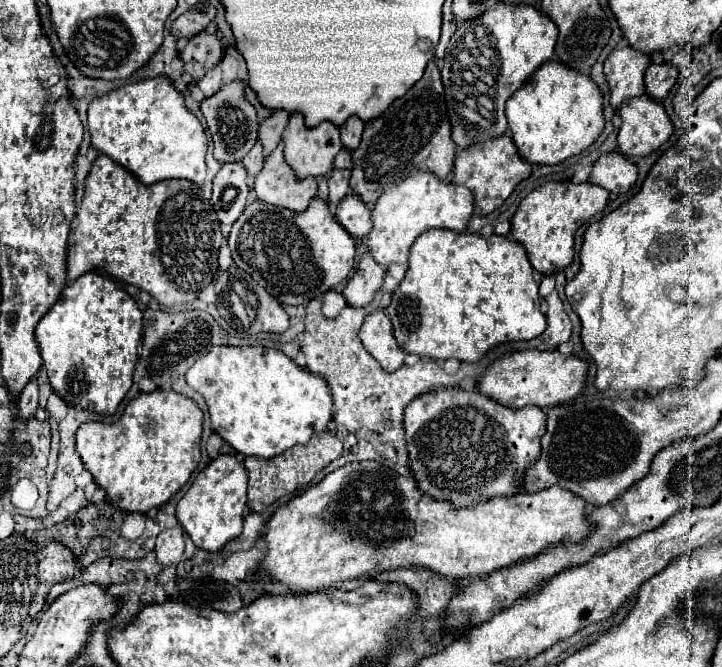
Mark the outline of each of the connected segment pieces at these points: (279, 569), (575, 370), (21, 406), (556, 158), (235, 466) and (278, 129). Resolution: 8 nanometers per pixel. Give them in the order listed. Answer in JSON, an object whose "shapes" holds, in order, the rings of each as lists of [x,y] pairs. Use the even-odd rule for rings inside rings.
{"shapes":[[[[348,463],[346,467],[328,473],[320,483],[308,487],[304,493],[292,497],[274,513],[264,533],[268,553],[260,571],[286,585],[292,593],[314,593],[338,587],[342,581],[356,577],[372,579],[378,571],[398,567],[424,567],[456,579],[480,577],[534,557],[548,549],[548,545],[562,543],[566,537],[570,541],[584,539],[592,531],[586,521],[584,507],[584,499],[578,499],[560,487],[536,493],[520,491],[510,497],[492,497],[478,505],[454,507],[450,501],[436,501],[430,495],[420,493],[414,477],[402,477],[382,463]]],[[[524,349],[508,353],[502,359],[494,361],[482,375],[478,391],[506,407],[536,405],[540,409],[548,409],[578,397],[586,385],[586,373],[588,373],[588,363],[574,355],[562,355],[560,351]]],[[[30,381],[18,397],[18,417],[22,421],[28,421],[34,417],[36,409],[38,409],[38,385],[36,381]]],[[[548,61],[536,75],[506,103],[508,135],[518,153],[528,163],[556,165],[590,147],[604,131],[602,93],[598,85],[586,77],[562,67],[558,61]]],[[[218,455],[204,471],[196,475],[194,483],[176,507],[176,519],[182,523],[184,531],[190,535],[196,547],[214,553],[242,533],[242,519],[246,511],[246,481],[246,469],[234,455]]],[[[274,111],[264,123],[260,123],[258,141],[264,147],[264,157],[268,157],[276,149],[280,135],[286,129],[286,123],[288,123],[288,113],[284,113],[284,111]]]]}

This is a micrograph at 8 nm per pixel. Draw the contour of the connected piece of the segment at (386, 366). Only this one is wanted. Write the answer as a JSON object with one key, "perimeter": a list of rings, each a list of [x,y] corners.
{"perimeter":[[[378,309],[366,317],[366,321],[360,329],[360,339],[366,347],[366,351],[380,363],[380,367],[384,371],[392,373],[404,365],[406,353],[398,347],[394,335],[392,335],[390,319],[382,309]]]}

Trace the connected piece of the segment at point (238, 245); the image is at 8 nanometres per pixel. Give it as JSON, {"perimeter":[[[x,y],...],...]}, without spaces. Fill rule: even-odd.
{"perimeter":[[[312,199],[304,213],[286,211],[280,207],[270,207],[262,201],[254,201],[244,209],[238,221],[232,225],[228,247],[232,251],[234,263],[250,273],[258,285],[262,285],[272,297],[276,297],[282,305],[304,305],[310,299],[324,295],[334,285],[342,283],[354,265],[354,239],[346,233],[346,229],[334,219],[326,201]]]}

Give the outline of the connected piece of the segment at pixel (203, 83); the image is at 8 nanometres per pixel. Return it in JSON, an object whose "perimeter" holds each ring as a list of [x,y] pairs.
{"perimeter":[[[220,67],[210,69],[210,71],[198,81],[198,87],[202,89],[202,93],[204,93],[206,97],[212,97],[212,95],[220,89],[220,85],[222,85],[222,71],[220,71]]]}

